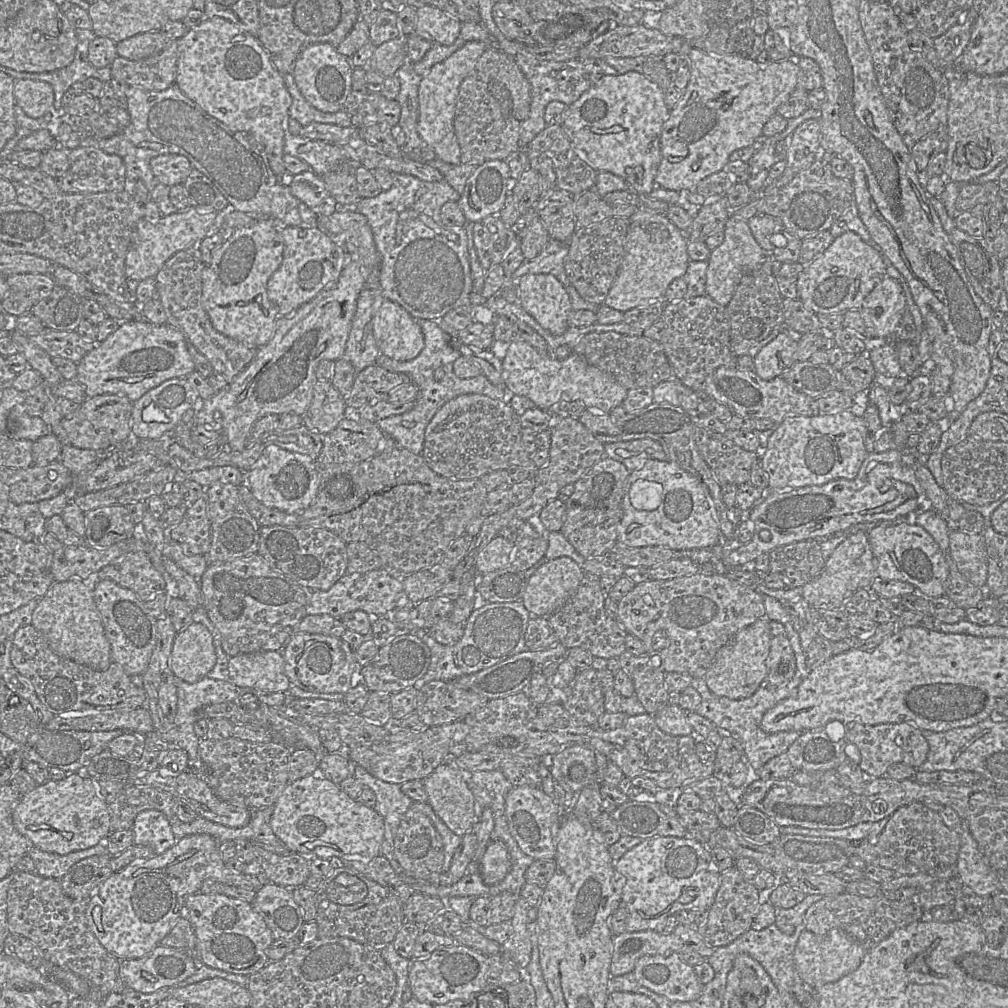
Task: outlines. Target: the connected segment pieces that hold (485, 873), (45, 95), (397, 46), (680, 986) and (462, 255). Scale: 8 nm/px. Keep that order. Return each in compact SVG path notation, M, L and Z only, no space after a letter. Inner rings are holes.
M491 840L479 863L479 872L484 883L493 885L507 875L511 862L507 848L500 840Z
M30 79L15 80L14 94L16 104L30 118L40 118L55 110L54 90L47 82Z
M400 34L397 38L377 46L367 65L362 67L365 71L374 70L386 78L396 75L398 69L405 62L407 35Z
M673 953L668 957L641 956L632 972L641 985L671 1001L693 1001L698 999L703 991L704 985L699 981L694 968L682 959L680 953Z
M392 174L393 185L389 190L382 190L373 198L360 198L355 204L355 210L367 218L376 248L381 255L380 286L378 289L364 288L360 292L343 357L351 362L356 373L370 365L377 365L391 372L406 374L417 387L418 394L412 409L376 423L385 435L393 438L397 447L421 454L427 425L445 403L457 396L479 394L506 401L505 389L492 384L483 373L468 379L456 376L454 362L462 355L452 346L453 337L444 332L438 323L451 310L483 305L497 316L516 317L542 336L552 350L563 345L573 349L584 335L592 332L643 336L643 330L632 328L624 322L607 325L595 323L585 328L568 327L562 335L556 336L544 329L520 305L509 303L502 295L502 290L485 301L481 294L473 292L465 228L446 226L441 219L442 206L447 202L458 202L461 194L446 180L429 182L412 175ZM385 299L403 307L419 322L425 345L421 353L412 360L394 360L382 354L376 344L373 319ZM439 367L443 367L445 372L440 381L435 379L435 371Z

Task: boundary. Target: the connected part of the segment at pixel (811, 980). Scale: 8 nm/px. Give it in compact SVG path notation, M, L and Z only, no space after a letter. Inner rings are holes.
M833 928L824 936L804 930L794 951L794 963L801 979L809 986L819 988L857 970L866 953L865 947L841 928Z

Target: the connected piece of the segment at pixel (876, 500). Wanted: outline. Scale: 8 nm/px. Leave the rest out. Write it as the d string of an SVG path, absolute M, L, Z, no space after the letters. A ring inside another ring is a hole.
M897 449L868 454L858 475L852 479L835 479L823 485L788 490L767 490L764 498L746 513L755 524L752 539L729 553L722 562L729 566L742 566L773 549L807 539L828 537L838 531L864 522L893 520L916 511L928 499L912 468L903 464ZM768 530L770 539L764 541L760 532Z

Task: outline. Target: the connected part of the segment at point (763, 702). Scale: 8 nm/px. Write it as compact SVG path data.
M763 595L763 602L766 611L765 617L769 621L778 621L783 624L786 630L786 636L789 639L789 643L795 655L795 673L787 684L783 684L775 690L769 690L766 687L759 686L748 698L730 699L711 692L703 678L693 678L690 683L701 696L701 703L696 708L695 712L710 720L717 727L726 730L729 736L739 741L743 746L744 758L757 772L759 772L762 766L771 758L784 753L801 734L801 732L794 730L767 733L761 728L763 715L779 702L792 695L810 672L805 664L805 657L800 644L799 634L794 630L792 625L793 616L789 614L780 601L773 597Z

